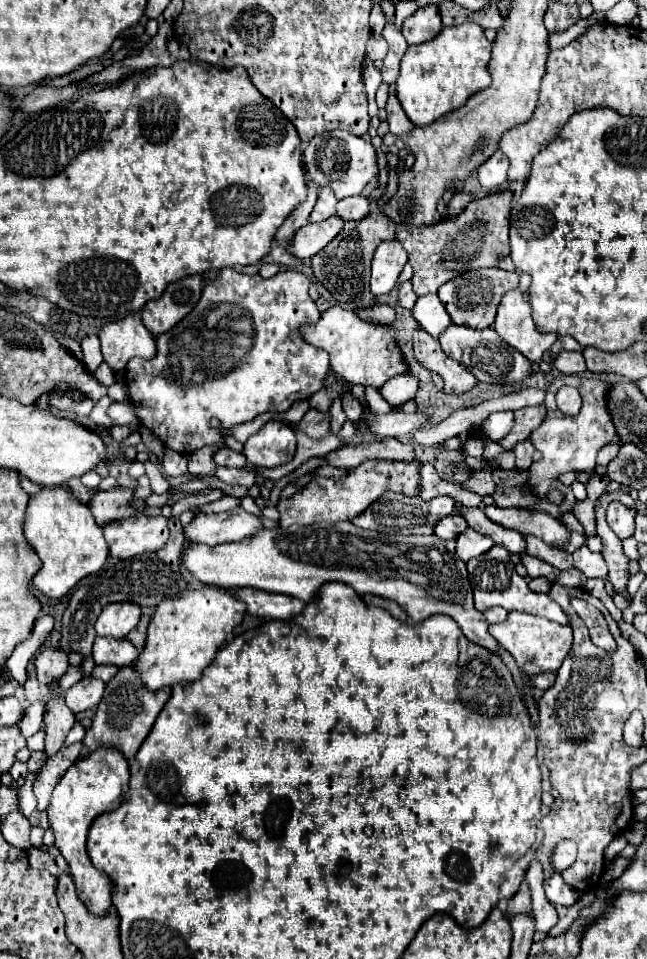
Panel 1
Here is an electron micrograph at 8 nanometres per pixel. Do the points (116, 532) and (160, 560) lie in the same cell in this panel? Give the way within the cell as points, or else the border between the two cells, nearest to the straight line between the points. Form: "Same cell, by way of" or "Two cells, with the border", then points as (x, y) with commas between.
Two cells, with the border (120, 560), (132, 559), (137, 555), (146, 552), (155, 552), (159, 551), (159, 549), (162, 549), (170, 537), (168, 520)

